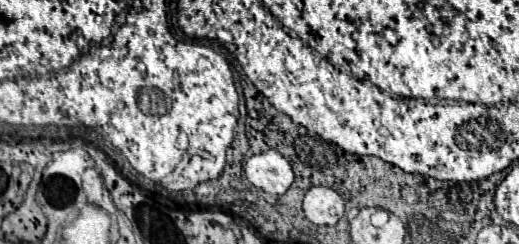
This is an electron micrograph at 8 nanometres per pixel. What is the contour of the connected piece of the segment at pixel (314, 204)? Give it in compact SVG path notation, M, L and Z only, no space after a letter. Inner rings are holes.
M314 186L304 196L304 214L316 226L332 226L344 216L342 196L326 186Z

